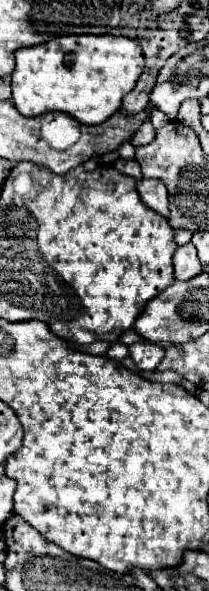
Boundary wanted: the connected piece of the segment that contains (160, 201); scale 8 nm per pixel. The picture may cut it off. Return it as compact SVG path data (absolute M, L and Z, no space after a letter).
M140 178L136 180L136 190L146 206L156 210L162 216L168 216L168 192L160 180Z

